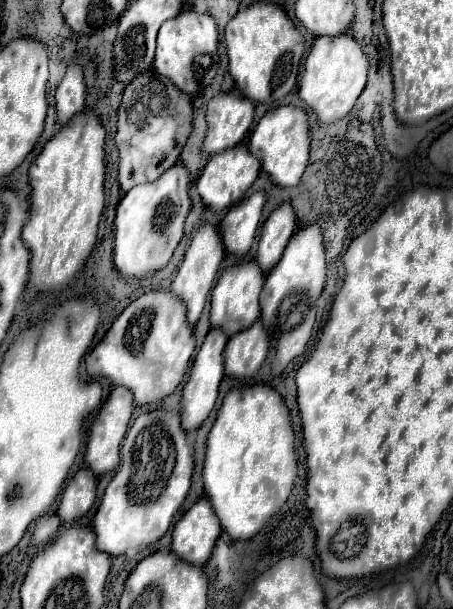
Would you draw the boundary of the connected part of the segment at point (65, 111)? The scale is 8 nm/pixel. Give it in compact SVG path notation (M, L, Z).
M70 63L64 79L56 87L56 111L60 123L68 123L72 115L84 109L84 93L86 85L84 85L82 67L78 63Z

